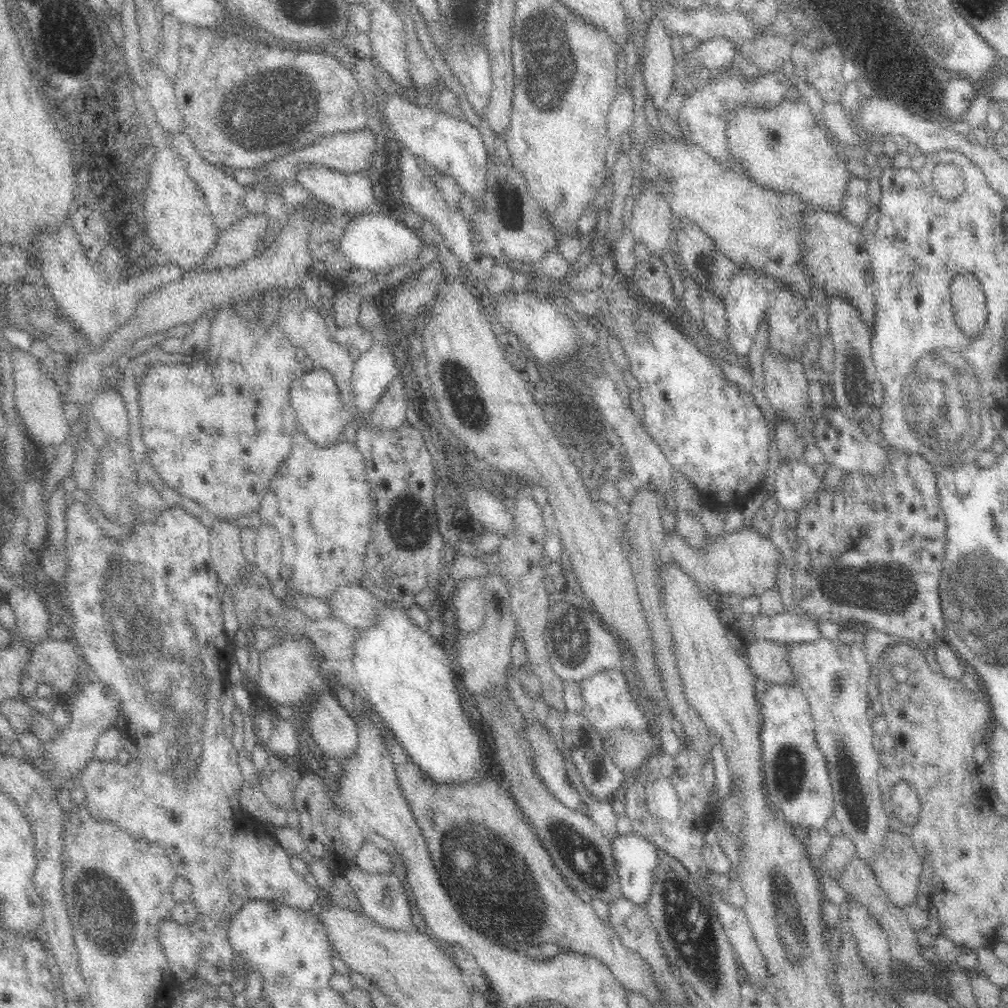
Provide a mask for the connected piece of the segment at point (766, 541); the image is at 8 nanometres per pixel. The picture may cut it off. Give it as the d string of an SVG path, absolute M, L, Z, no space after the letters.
M673 527L664 532L662 542L670 559L689 574L704 592L711 592L714 596L719 592L728 593L743 599L777 588L776 564L782 560L782 555L769 537L753 528L734 530L726 535L706 534L704 544L692 546Z

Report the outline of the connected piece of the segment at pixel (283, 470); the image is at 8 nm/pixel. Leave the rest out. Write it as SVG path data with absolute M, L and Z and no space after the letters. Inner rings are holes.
M294 432L292 450L269 482L256 518L273 524L279 534L282 547L280 578L296 592L325 601L338 586L357 583L360 574L366 569L364 550L370 540L373 503L368 483L364 479L364 457L358 452L351 437L346 436L334 446L321 449L312 444L302 432Z

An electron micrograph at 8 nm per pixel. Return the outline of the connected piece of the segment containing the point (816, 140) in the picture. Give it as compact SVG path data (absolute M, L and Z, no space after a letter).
M786 98L775 109L740 109L727 124L727 135L731 153L747 166L754 183L778 193L798 195L805 204L810 204L820 211L843 216L843 200L853 175L847 161L832 147L832 142L817 124L803 99L791 102Z

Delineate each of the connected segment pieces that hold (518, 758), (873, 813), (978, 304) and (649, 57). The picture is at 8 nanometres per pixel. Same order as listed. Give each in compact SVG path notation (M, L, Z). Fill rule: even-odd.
M496 686L490 692L474 696L478 712L482 716L482 724L486 726L488 734L494 740L496 748L494 764L502 770L503 785L519 806L532 833L548 852L552 863L567 885L574 891L587 892L591 899L602 900L606 904L612 903L621 896L612 842L605 838L588 815L584 816L577 810L564 807L560 801L552 797L552 793L544 789L544 783L536 777L528 761L528 743L524 741L524 737L520 737L522 732L520 707L509 694L505 694L505 690L503 686Z
M820 636L814 642L784 642L788 663L794 673L796 686L808 701L814 723L814 738L826 766L834 797L833 815L842 825L842 831L852 837L856 845L856 856L870 866L871 859L882 849L886 832L889 828L888 817L883 805L879 787L879 750L872 742L873 728L868 721L868 708L872 705L867 697L868 682L871 674L863 647L855 643L847 645L838 638L835 640Z
M962 273L952 279L951 305L956 325L968 339L982 338L984 332L990 330L987 298L973 274Z
M653 10L648 15L647 23L643 44L643 78L655 108L664 110L675 76L676 61L670 47L671 40L668 39L661 22L654 20Z

